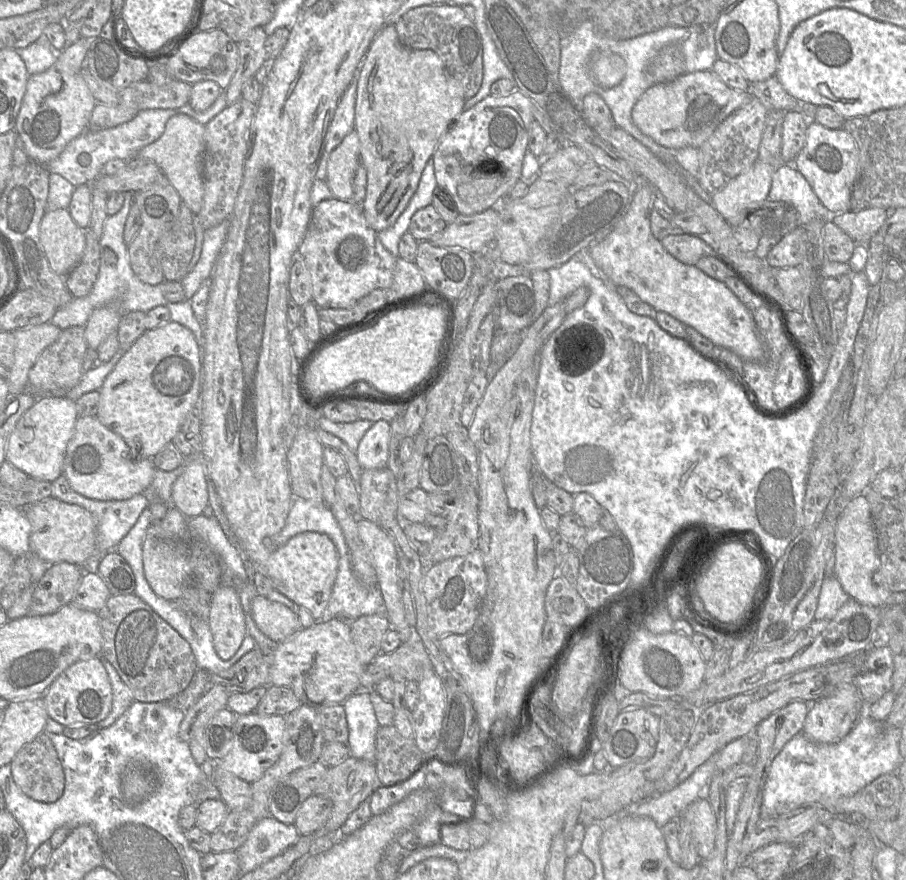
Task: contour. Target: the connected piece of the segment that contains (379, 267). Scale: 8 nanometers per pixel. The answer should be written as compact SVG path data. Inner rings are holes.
M331 198L321 201L313 207L311 219L299 247L298 255L304 259L311 274L312 301L318 308L348 308L357 303L375 289L391 289L395 256L381 244L377 232L367 224L362 206L352 201L341 201Z

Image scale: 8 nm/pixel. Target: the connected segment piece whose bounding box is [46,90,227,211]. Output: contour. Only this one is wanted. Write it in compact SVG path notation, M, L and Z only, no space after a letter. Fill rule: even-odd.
M223 90L215 102L203 112L195 111L187 103L180 108L174 109L155 108L142 110L129 121L100 131L86 129L71 140L63 151L47 165L50 175L46 211L63 208L68 209L76 186L91 184L102 174L104 164L111 159L119 158L127 161L136 157L141 148L155 142L162 136L166 123L172 116L185 114L205 126L226 107L226 92Z

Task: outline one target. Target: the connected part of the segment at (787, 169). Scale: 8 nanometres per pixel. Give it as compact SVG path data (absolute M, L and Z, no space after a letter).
M782 164L774 171L768 199L784 201L795 207L798 226L813 219L826 222L833 218L833 212L820 202L805 177L791 164Z

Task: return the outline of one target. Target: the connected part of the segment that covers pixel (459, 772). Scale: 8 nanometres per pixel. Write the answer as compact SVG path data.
M438 760L430 762L425 767L427 787L433 791L439 806L461 819L472 819L477 792L470 783L465 769Z

